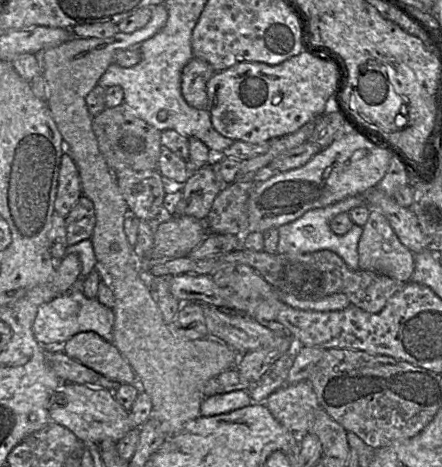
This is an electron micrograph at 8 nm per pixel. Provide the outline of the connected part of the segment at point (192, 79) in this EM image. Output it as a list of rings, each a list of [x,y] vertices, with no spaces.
[[[195,57],[184,66],[181,73],[181,94],[189,106],[209,110],[206,85],[215,73],[210,64]]]

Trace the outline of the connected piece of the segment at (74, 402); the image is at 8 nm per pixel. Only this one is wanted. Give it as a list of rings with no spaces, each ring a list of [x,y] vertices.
[[[78,383],[61,384],[56,392],[61,392],[66,396],[67,403],[57,408],[51,408],[51,398],[49,401],[49,416],[50,420],[68,428],[82,443],[97,443],[105,439],[111,439],[114,442],[120,441],[128,431],[133,429],[129,413],[115,399],[114,391],[104,387],[89,387]]]

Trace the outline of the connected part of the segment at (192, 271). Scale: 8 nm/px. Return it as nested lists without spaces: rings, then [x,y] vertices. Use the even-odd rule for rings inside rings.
[[[244,247],[232,252],[205,259],[193,259],[185,256],[170,259],[163,264],[148,268],[151,277],[188,274],[193,276],[213,276],[219,269],[232,264],[246,264],[256,270],[275,290],[285,292],[303,300],[319,300],[332,294],[345,294],[349,302],[368,313],[379,313],[388,299],[398,292],[404,283],[383,274],[366,270],[351,270],[340,256],[329,250],[310,253],[274,253],[256,252]]]

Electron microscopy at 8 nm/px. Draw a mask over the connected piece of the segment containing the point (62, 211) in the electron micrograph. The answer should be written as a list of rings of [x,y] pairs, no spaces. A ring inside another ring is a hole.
[[[64,153],[61,160],[55,211],[66,218],[82,195],[78,168],[70,154]]]

